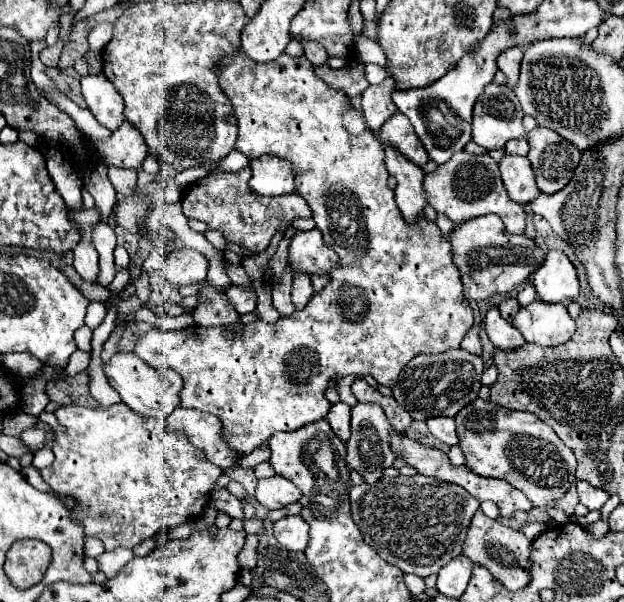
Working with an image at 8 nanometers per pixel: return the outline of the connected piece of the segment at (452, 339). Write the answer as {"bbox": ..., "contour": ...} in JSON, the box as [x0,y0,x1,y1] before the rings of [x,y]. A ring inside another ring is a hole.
{"bbox":[134,50,474,454],"contour":[[[240,50],[236,56],[232,58],[222,58],[218,62],[218,76],[220,76],[220,86],[226,92],[226,96],[232,100],[234,112],[238,116],[238,140],[236,140],[236,148],[240,152],[244,152],[248,158],[256,158],[256,156],[264,156],[264,154],[272,154],[272,156],[280,156],[292,162],[294,170],[296,170],[296,192],[310,204],[312,208],[312,218],[316,220],[316,228],[324,234],[324,242],[338,254],[338,268],[334,268],[330,272],[330,282],[328,288],[324,288],[324,292],[314,294],[314,298],[306,304],[304,310],[296,310],[292,316],[288,318],[280,318],[276,324],[268,324],[262,320],[256,320],[252,324],[244,324],[242,328],[238,328],[238,334],[230,340],[222,328],[200,328],[200,326],[190,326],[186,330],[160,330],[160,328],[152,328],[148,330],[136,344],[134,354],[138,354],[146,364],[152,364],[154,368],[162,368],[162,364],[176,368],[178,374],[182,374],[184,378],[184,390],[182,390],[182,408],[196,408],[196,410],[204,410],[210,414],[216,414],[222,424],[224,424],[224,438],[228,440],[228,444],[240,452],[240,454],[250,454],[254,448],[264,446],[268,442],[268,438],[282,430],[282,432],[290,432],[290,430],[298,430],[304,424],[322,420],[330,410],[330,402],[326,400],[326,388],[328,388],[328,380],[338,376],[346,376],[346,374],[354,374],[354,376],[364,376],[364,374],[372,374],[380,384],[384,386],[394,386],[398,380],[400,370],[418,354],[440,354],[452,348],[460,348],[462,338],[466,336],[466,332],[472,328],[474,324],[474,314],[470,304],[466,302],[464,294],[462,294],[462,280],[460,280],[460,270],[456,268],[456,264],[452,262],[452,252],[450,252],[450,242],[444,238],[444,234],[438,230],[438,226],[430,220],[416,220],[416,224],[406,224],[396,202],[394,202],[394,192],[388,188],[386,184],[386,168],[384,168],[384,152],[382,152],[382,144],[376,138],[374,132],[368,130],[368,126],[364,124],[362,118],[362,110],[352,106],[352,102],[348,100],[348,96],[340,90],[330,88],[326,82],[322,82],[316,74],[314,68],[310,64],[308,58],[300,56],[300,58],[292,58],[288,54],[282,54],[280,58],[266,62],[266,64],[256,64],[252,60],[248,60],[248,56],[244,56],[244,52]]]}

